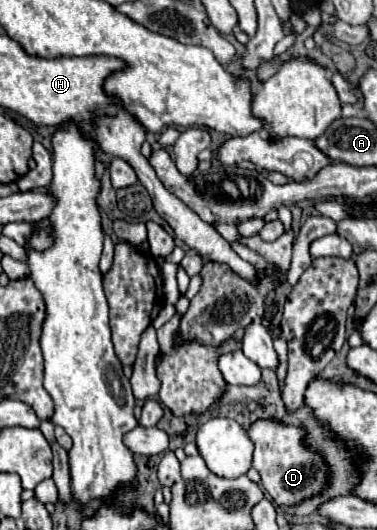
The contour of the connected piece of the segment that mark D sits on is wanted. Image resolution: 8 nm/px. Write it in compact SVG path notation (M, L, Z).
M261 418L249 426L247 434L255 444L253 468L261 474L261 484L277 506L297 506L303 500L321 496L329 490L331 480L325 456L307 446L303 426L289 426L275 418Z

